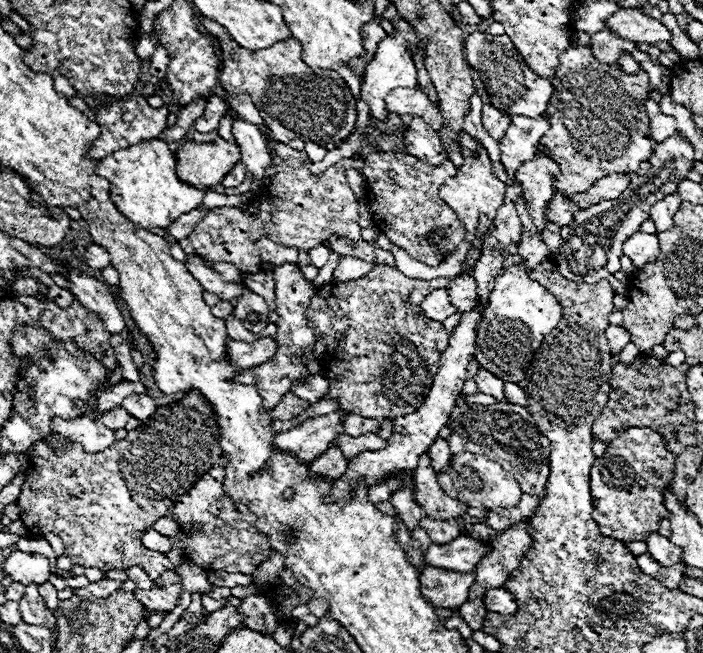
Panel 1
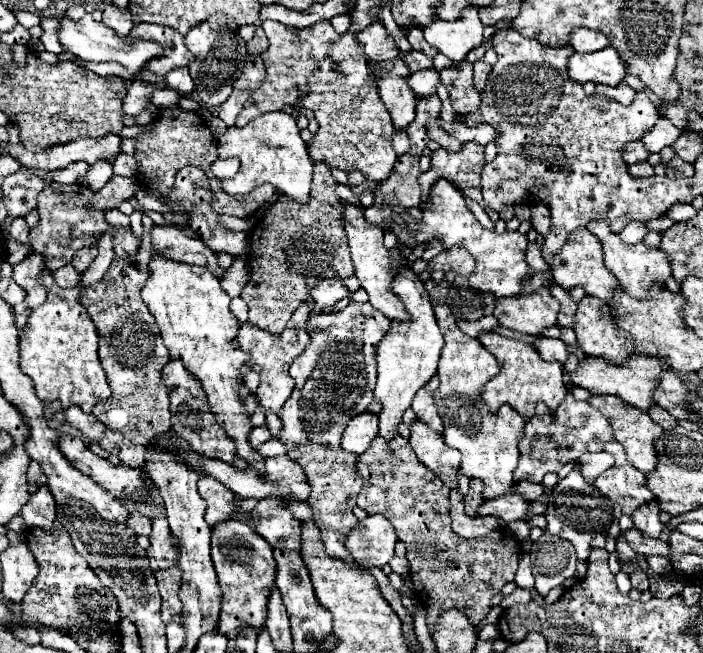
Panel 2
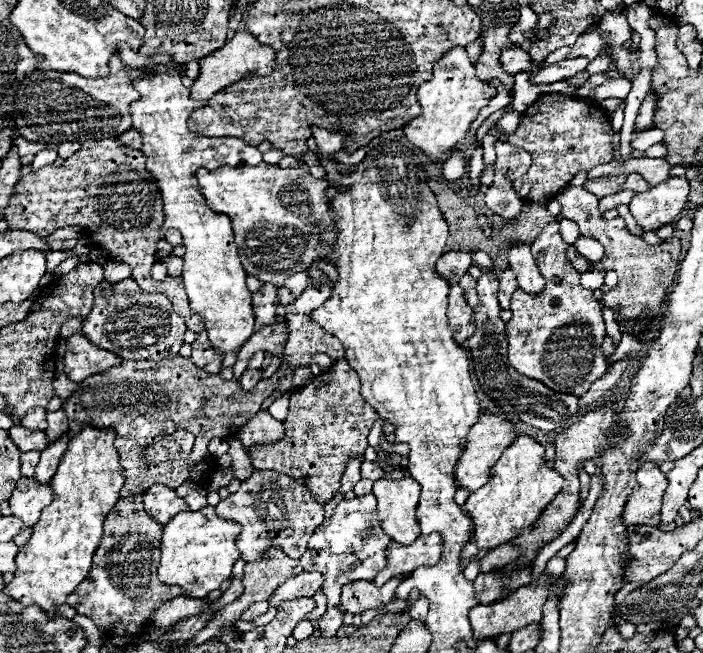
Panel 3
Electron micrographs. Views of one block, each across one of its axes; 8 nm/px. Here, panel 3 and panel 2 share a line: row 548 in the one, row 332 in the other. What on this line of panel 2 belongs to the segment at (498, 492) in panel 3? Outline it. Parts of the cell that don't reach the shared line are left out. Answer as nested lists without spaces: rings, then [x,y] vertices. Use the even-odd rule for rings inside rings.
[[[482,332],[478,340],[484,344],[484,348],[494,354],[500,366],[500,374],[494,376],[482,392],[482,400],[488,404],[492,412],[496,412],[502,404],[510,404],[522,418],[532,418],[534,408],[538,402],[544,402],[548,408],[556,410],[558,404],[564,400],[568,394],[566,380],[564,380],[564,370],[558,362],[544,362],[532,344],[524,344],[514,338],[504,338],[494,332]]]

